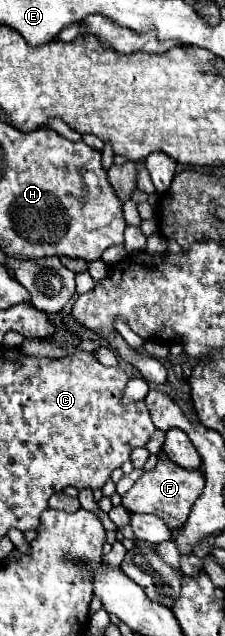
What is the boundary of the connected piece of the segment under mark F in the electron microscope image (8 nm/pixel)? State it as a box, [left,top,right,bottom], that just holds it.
[123,452,205,530]

